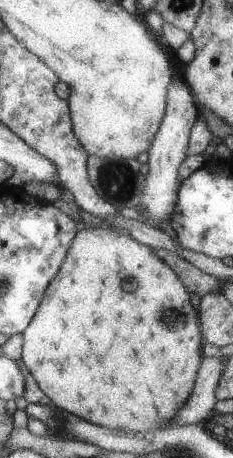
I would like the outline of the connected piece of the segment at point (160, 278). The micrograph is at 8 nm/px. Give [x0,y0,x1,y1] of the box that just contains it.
[21,224,205,432]

